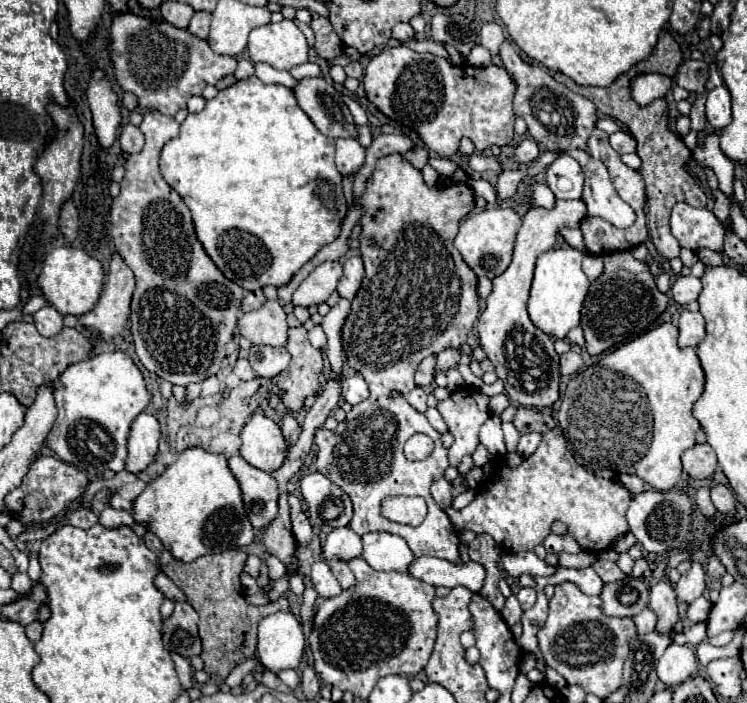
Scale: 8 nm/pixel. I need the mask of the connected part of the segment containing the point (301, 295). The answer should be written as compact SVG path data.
M327 261L315 267L315 271L293 293L293 305L311 307L325 303L327 297L335 291L341 277L343 277L343 267L339 261Z

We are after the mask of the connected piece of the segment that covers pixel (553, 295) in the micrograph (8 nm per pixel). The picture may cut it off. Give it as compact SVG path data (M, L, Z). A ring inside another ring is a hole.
M555 247L537 257L535 277L529 297L529 317L533 325L553 339L565 339L569 329L579 325L581 307L589 291L589 279L581 269L583 253L573 247Z

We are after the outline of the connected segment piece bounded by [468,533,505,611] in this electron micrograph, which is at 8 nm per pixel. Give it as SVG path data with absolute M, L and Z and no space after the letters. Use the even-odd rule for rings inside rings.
M479 533L471 543L468 545L469 557L477 563L481 563L485 567L485 585L481 589L481 595L485 595L493 607L497 607L497 611L503 609L503 603L505 603L505 597L501 595L501 591L497 589L497 583L501 579L501 571L497 567L497 559L499 559L499 553L501 553L501 547L493 541L491 535L487 533Z

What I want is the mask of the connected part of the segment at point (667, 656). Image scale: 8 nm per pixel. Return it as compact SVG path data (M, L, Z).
M671 643L657 661L657 675L667 687L675 687L697 673L697 655L689 645Z

